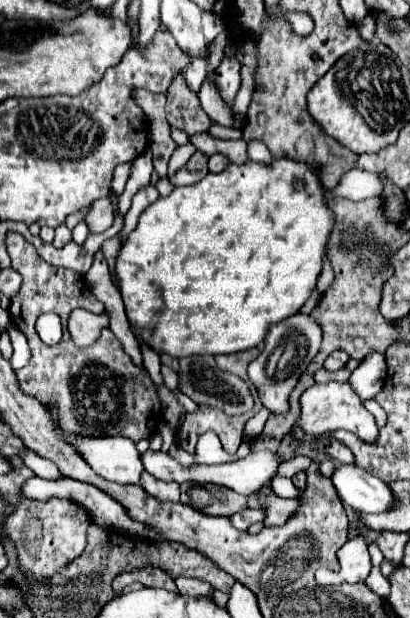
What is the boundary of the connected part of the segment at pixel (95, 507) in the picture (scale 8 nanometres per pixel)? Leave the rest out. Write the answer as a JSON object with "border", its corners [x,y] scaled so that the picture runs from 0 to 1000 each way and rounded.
{"border":[[[85,770],[85,773],[76,773],[76,777],[61,780],[56,803],[66,803],[66,806],[90,806],[90,809],[115,809],[120,803],[159,803],[159,806],[168,806],[168,809],[188,809],[188,816],[207,819],[207,822],[217,825],[217,832],[227,835],[227,841],[232,841],[246,854],[256,854],[256,858],[285,854],[285,858],[295,858],[295,861],[315,861],[315,864],[329,867],[329,871],[368,874],[368,877],[378,877],[378,880],[402,877],[402,871],[398,871],[383,858],[363,854],[359,848],[344,848],[344,845],[324,841],[285,809],[276,809],[271,803],[261,803],[261,796],[246,796],[241,790],[227,790],[227,783],[207,783],[207,780],[193,780],[193,777],[178,777],[178,773],[105,777],[105,773],[90,773],[90,770]]]}

